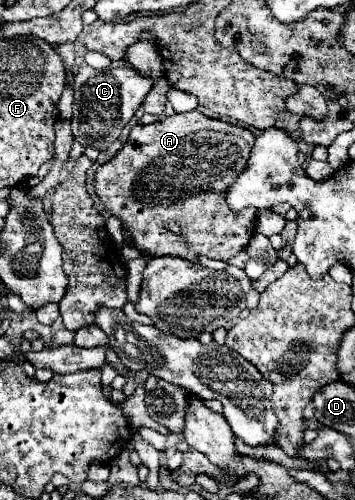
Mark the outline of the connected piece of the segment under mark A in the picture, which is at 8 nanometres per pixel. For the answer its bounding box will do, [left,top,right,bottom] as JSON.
[95,110,255,260]

